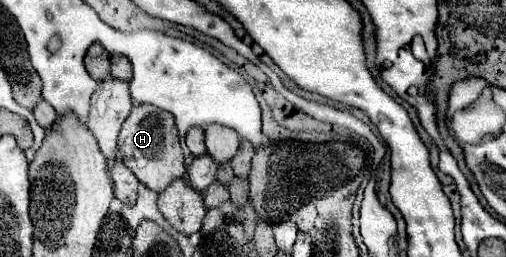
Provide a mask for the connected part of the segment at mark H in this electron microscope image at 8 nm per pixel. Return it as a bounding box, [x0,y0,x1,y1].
[118,105,186,193]

